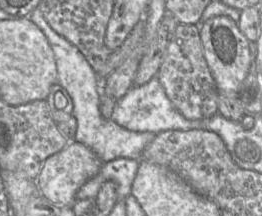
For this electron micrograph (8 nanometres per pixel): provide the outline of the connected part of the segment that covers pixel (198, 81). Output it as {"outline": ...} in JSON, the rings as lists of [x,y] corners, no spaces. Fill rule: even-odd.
{"outline":[[[198,24],[177,25],[175,33],[166,49],[157,76],[167,97],[185,118],[189,120],[204,119],[218,113],[219,91],[203,55]]]}

